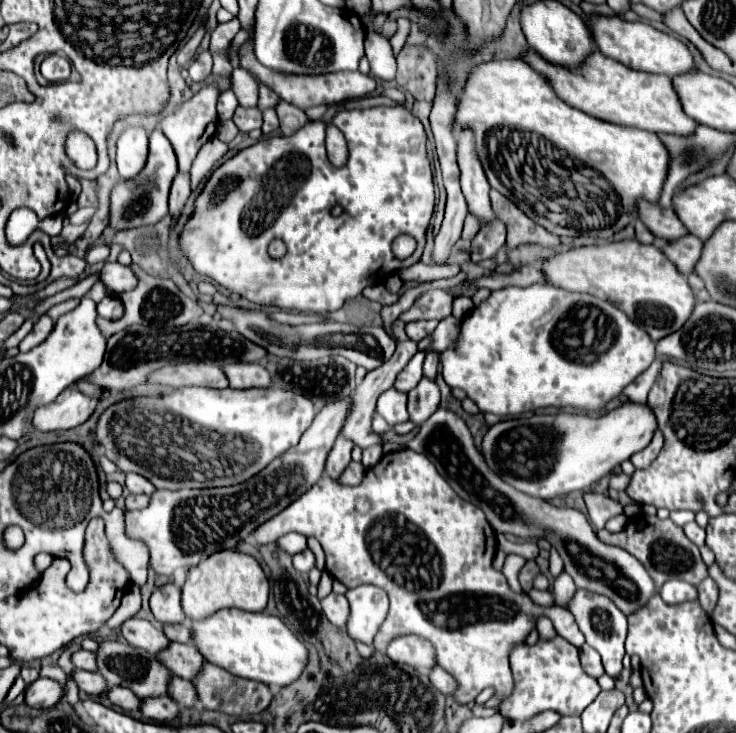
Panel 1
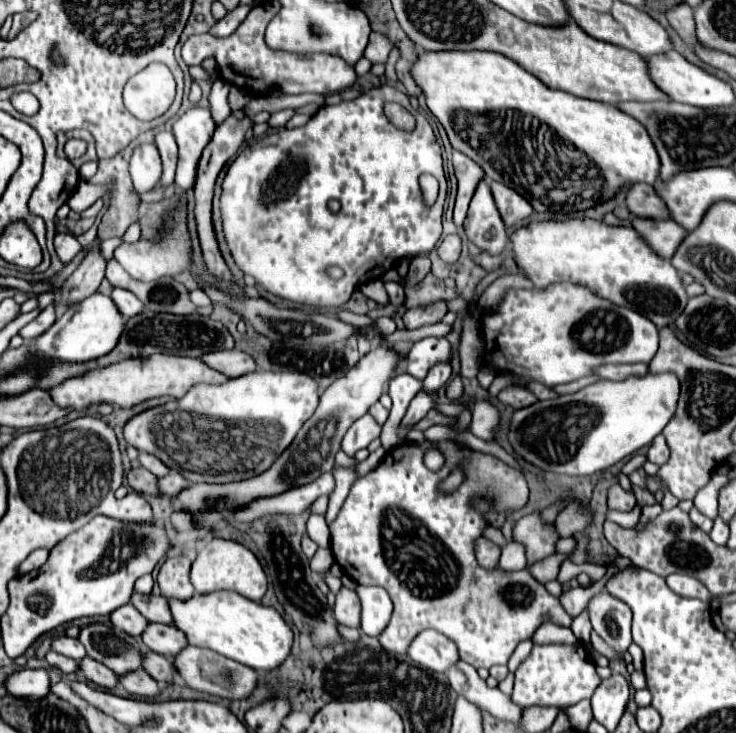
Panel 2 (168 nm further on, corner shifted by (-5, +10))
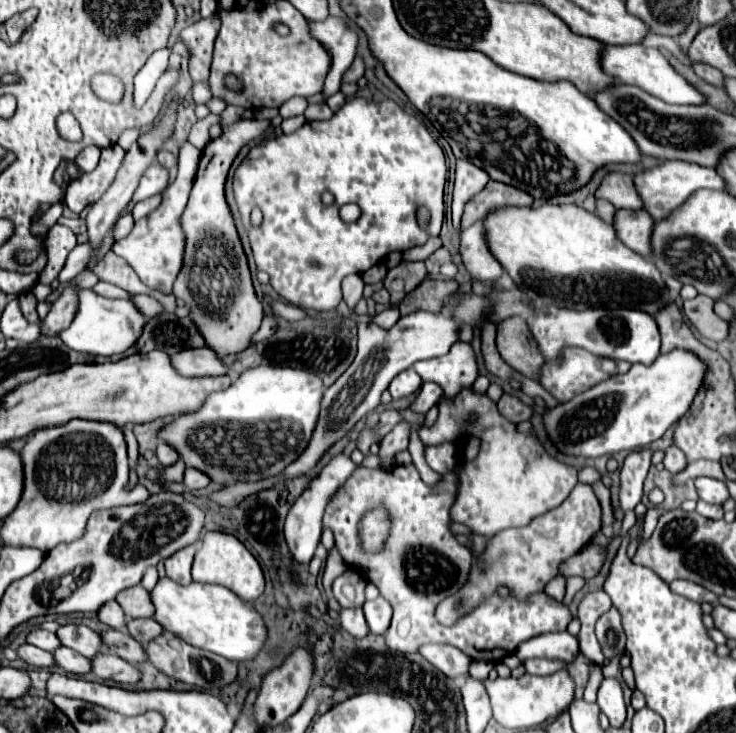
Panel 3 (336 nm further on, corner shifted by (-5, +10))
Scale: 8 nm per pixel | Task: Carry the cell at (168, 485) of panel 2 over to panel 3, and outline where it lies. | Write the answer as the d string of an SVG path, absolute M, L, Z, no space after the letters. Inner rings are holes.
M187 468L185 470L185 486L189 490L205 490L209 486L209 478L205 474L201 474L199 470L193 470L193 468Z

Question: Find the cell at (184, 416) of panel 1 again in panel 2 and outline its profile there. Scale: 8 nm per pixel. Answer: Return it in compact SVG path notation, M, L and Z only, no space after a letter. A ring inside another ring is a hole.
M255 370L221 386L197 384L181 400L141 412L125 424L123 432L129 446L157 456L189 482L239 482L269 470L317 404L317 382L307 374Z

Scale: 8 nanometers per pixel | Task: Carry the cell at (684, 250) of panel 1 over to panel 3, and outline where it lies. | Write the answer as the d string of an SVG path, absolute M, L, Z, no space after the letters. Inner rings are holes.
M619 210L615 214L613 226L625 246L641 254L643 258L653 256L651 234L653 234L655 220L649 214L645 214L645 210Z

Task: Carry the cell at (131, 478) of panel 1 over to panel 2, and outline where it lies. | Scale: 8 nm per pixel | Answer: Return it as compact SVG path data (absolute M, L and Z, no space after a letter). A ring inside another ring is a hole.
M141 452L139 454L139 462L141 462L141 466L145 466L149 472L153 472L155 476L165 476L165 474L169 474L169 468L159 460L159 458L155 458L155 456L151 456L151 454L145 454L145 452Z

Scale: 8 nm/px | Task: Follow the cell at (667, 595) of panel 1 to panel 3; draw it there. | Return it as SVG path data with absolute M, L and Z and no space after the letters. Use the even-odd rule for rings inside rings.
M673 580L669 586L671 586L671 590L673 590L675 594L681 594L681 596L685 596L685 598L689 598L689 600L699 602L699 604L701 604L701 602L717 604L717 596L715 596L713 592L705 590L703 586L695 584L695 582L689 582L689 580Z

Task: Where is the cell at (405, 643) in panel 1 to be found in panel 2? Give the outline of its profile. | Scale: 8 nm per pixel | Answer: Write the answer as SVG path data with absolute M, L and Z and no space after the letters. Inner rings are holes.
M423 630L411 642L407 654L415 662L437 672L445 672L449 670L449 666L453 666L453 662L459 662L457 646L437 630Z

